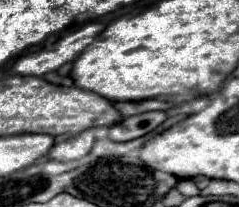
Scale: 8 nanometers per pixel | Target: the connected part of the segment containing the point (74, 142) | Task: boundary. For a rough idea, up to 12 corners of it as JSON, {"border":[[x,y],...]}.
{"border":[[95,129],[57,143],[49,159],[81,159],[93,149]]}

